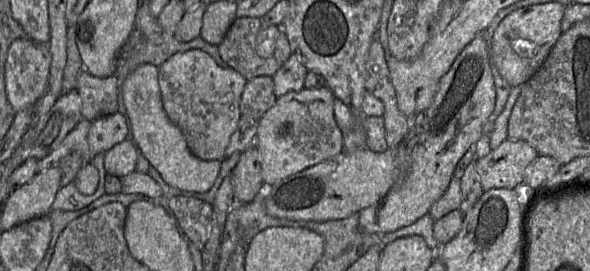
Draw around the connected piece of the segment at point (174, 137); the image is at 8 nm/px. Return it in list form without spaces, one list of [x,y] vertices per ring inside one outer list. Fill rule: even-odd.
[[[142,64],[127,76],[122,85],[133,138],[142,154],[159,171],[167,184],[182,190],[208,191],[219,175],[221,161],[201,160],[191,153],[182,131],[168,118],[164,110],[158,69],[159,67],[152,64]]]

